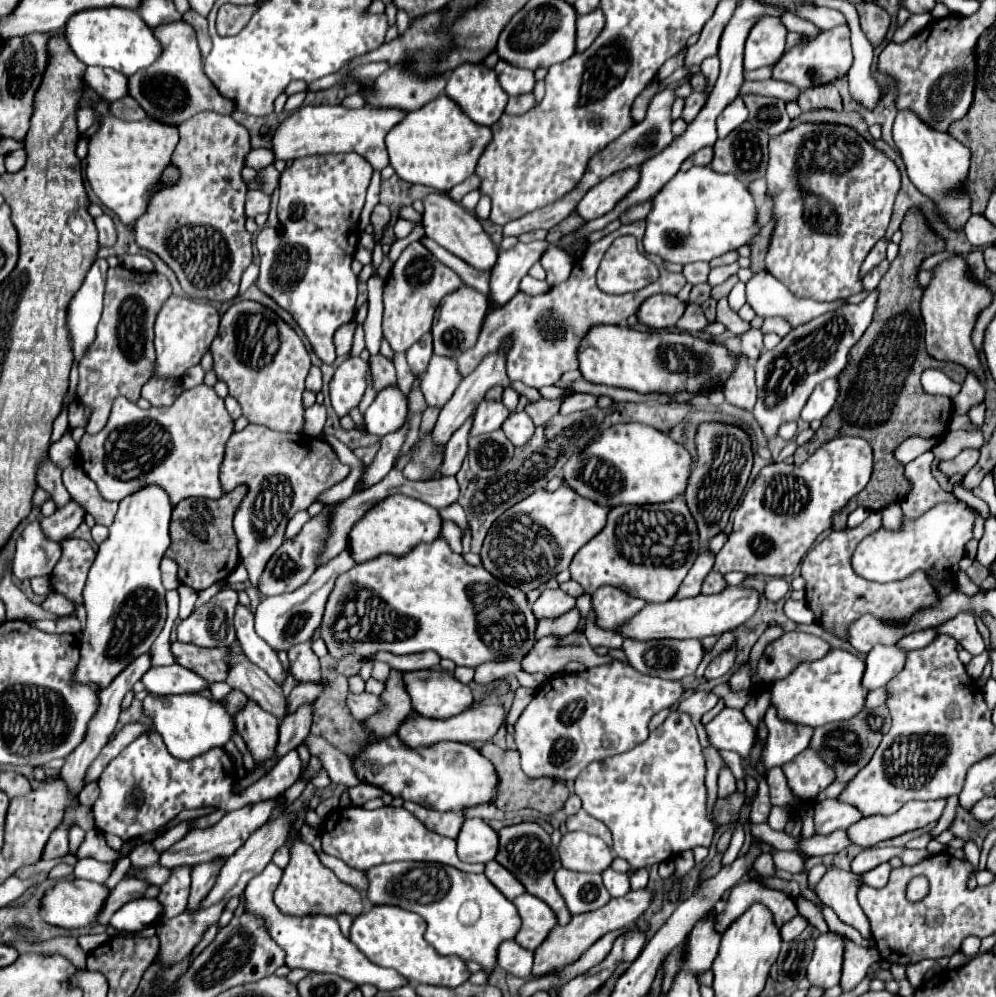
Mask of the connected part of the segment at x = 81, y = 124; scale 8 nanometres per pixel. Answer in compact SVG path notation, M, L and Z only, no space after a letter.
M80 108L78 110L78 131L86 132L95 122L95 112L92 108Z

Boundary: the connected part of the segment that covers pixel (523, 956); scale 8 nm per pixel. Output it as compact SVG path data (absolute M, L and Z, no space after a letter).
M508 940L508 942L502 942L502 946L498 948L498 964L514 974L516 978L522 978L522 980L538 980L542 976L536 976L532 972L532 960L534 960L534 954L522 946L518 946L514 940Z

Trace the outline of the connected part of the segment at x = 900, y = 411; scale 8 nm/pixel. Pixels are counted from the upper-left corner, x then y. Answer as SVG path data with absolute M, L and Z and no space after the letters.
M910 208L902 220L902 242L900 242L900 256L890 264L890 270L884 274L884 278L878 284L878 302L876 302L876 312L874 312L874 320L868 326L868 330L864 332L864 336L854 344L854 348L850 350L848 356L848 366L844 368L844 372L840 374L838 382L840 382L840 396L834 404L834 408L830 410L830 414L822 420L822 426L816 430L814 438L800 446L794 454L794 464L802 464L806 458L810 458L810 454L814 454L814 450L818 450L818 446L830 442L836 436L860 436L864 438L872 450L874 450L874 472L872 478L868 482L868 486L848 504L846 514L856 508L856 506L864 506L866 510L872 512L880 512L882 508L886 508L892 502L902 502L906 498L906 494L910 492L912 484L910 480L904 476L904 464L898 462L894 458L894 450L910 436L920 436L926 440L932 438L940 438L946 434L948 430L948 422L950 422L950 412L952 412L952 400L946 396L934 396L922 390L920 384L920 376L924 370L928 368L940 368L946 372L966 372L964 366L958 364L950 364L950 362L938 362L936 358L930 358L930 354L926 352L926 344L924 344L924 322L920 316L920 294L922 288L916 286L916 268L918 264L936 252L944 252L946 250L946 240L940 238L930 222L926 220L926 216L922 214L920 208Z

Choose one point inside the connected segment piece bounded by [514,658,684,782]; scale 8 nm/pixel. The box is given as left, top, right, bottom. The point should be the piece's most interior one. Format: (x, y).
(605, 710)

